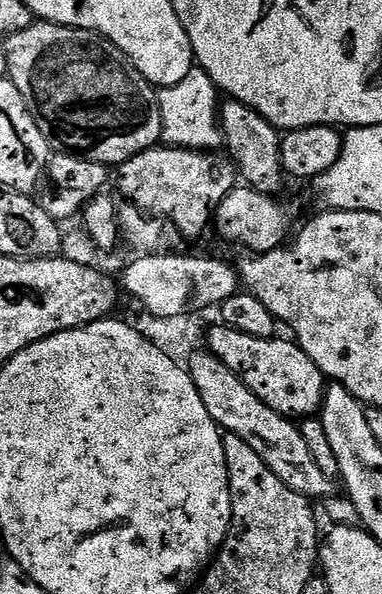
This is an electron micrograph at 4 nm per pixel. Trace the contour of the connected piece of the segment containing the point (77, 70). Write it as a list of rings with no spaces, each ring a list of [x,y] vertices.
[[[38,21],[38,31],[34,35],[50,35],[50,39],[58,39],[54,47],[50,47],[50,55],[42,59],[42,67],[38,67],[38,90],[32,96],[38,102],[37,110],[42,110],[41,118],[47,124],[55,123],[64,130],[58,139],[63,148],[93,162],[107,165],[121,165],[132,157],[144,153],[150,147],[159,146],[162,139],[162,114],[158,104],[158,91],[132,65],[132,61],[112,41],[95,31],[81,31],[78,27],[50,26]]]

